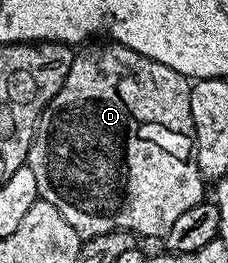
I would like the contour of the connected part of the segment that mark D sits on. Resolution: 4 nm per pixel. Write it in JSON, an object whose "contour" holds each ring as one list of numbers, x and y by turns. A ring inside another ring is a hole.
{"contour":[[92,42,81,47,73,55,70,74,66,74,64,85,44,107,44,113,36,123,36,136,28,151,26,167,34,170,34,179,38,181,40,191,39,199,56,207,58,214,62,214,62,218,66,218,66,222,70,222,70,226,74,226,74,230,84,238,111,232,131,232,140,238,143,236,163,238,181,214,186,214,190,206,201,204,206,196,206,182,196,165,196,139,192,136,194,126,190,118,191,89,189,77,178,74,178,70,170,70,170,66,162,66,162,62,154,62,154,58,146,58,146,54,138,54,138,50,130,50,115,42]]}

